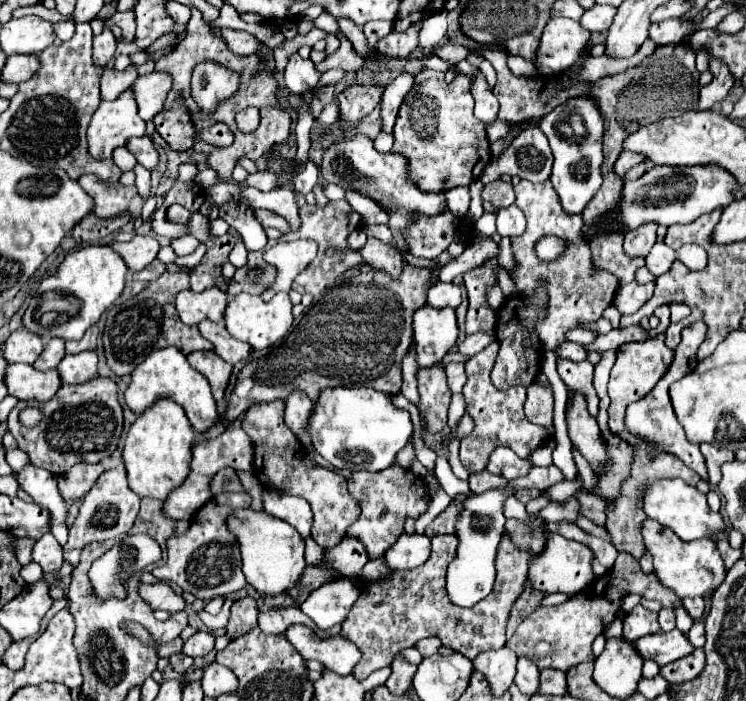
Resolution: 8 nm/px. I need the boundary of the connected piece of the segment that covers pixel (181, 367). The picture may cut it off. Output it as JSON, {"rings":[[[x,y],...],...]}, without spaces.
{"rings":[[[164,347],[164,349],[156,349],[152,351],[132,373],[130,373],[130,383],[128,389],[124,393],[126,405],[140,415],[144,409],[148,409],[154,401],[168,397],[176,403],[180,403],[186,411],[186,417],[190,419],[192,427],[196,433],[208,431],[218,419],[218,411],[216,411],[216,401],[210,393],[210,385],[206,383],[206,377],[202,373],[198,373],[186,359],[186,355],[182,351],[178,351],[176,347]]]}

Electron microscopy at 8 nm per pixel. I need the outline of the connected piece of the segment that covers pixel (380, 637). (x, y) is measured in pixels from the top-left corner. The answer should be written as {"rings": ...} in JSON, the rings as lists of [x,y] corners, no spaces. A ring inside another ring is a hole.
{"rings":[[[504,531],[496,551],[496,583],[492,593],[474,607],[464,609],[454,605],[444,589],[446,569],[450,559],[456,557],[456,547],[458,537],[436,535],[432,539],[432,555],[426,563],[410,571],[392,571],[382,581],[368,583],[360,589],[360,597],[352,605],[350,615],[344,619],[340,631],[344,639],[350,639],[362,651],[362,657],[352,673],[358,681],[366,679],[378,669],[388,667],[400,649],[414,647],[420,639],[426,637],[440,637],[444,647],[452,647],[468,659],[474,659],[478,653],[504,647],[508,613],[526,583],[530,551],[520,549],[512,541],[510,533]]]}

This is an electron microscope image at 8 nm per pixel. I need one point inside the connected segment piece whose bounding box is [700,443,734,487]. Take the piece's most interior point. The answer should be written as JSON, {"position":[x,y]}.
{"position":[714,457]}

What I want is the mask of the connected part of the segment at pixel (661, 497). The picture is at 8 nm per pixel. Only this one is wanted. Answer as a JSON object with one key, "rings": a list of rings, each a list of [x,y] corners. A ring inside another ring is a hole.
{"rings":[[[658,479],[652,485],[644,489],[642,497],[642,509],[648,517],[656,519],[664,527],[672,529],[680,539],[684,541],[694,541],[700,537],[712,537],[718,531],[724,529],[722,515],[712,513],[706,503],[706,495],[696,491],[692,485],[684,483],[682,479]]]}

